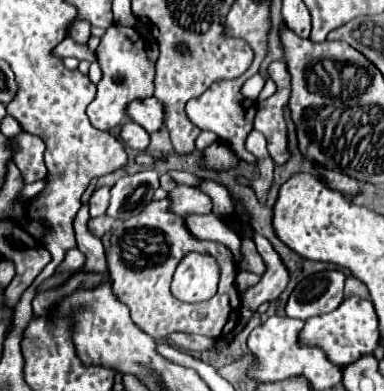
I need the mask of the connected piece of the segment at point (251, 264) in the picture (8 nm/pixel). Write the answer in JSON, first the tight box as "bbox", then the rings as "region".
{"bbox":[241,238,267,276],"region":[[[243,238],[243,246],[241,248],[243,248],[243,256],[245,256],[245,262],[241,264],[241,268],[263,276],[267,268],[265,268],[265,262],[263,262],[263,258],[259,256],[259,252],[255,248],[255,242],[251,238]]]}

